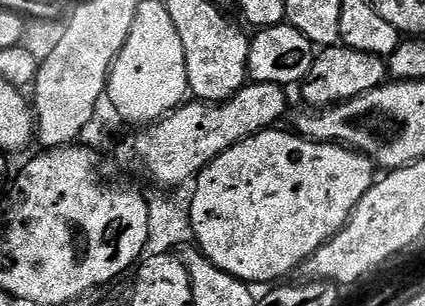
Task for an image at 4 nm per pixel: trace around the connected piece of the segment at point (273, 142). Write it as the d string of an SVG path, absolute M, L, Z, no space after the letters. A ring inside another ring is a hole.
M270 130L255 134L216 156L196 177L194 200L190 202L190 224L193 227L193 239L197 247L219 270L233 275L235 279L244 281L250 286L257 286L257 284L269 286L274 282L284 281L286 279L284 276L288 272L293 272L296 268L298 271L310 256L315 255L339 229L345 227L345 223L349 221L349 215L357 209L363 194L367 194L367 190L371 190L371 186L375 183L375 175L373 176L375 165L369 157L362 156L360 152L339 144L323 144L320 140L307 140L292 131L291 133L277 131Z

